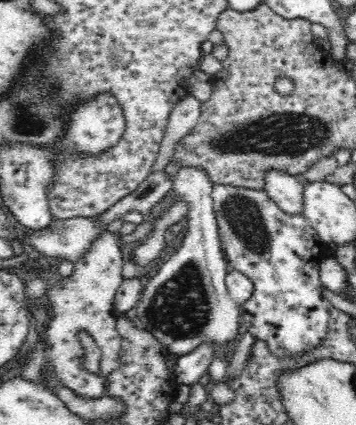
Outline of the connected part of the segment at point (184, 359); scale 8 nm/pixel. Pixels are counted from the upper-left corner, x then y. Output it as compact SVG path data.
M202 344L194 352L177 358L173 366L173 375L178 384L196 384L207 373L215 350L211 344Z

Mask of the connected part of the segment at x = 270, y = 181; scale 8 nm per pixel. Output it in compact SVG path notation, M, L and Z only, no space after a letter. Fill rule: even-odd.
M275 168L264 172L264 191L282 211L291 216L302 216L302 181L299 176L291 175Z

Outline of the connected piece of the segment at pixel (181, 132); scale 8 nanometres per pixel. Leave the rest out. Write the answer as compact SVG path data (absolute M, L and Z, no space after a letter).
M188 93L184 98L180 98L177 104L174 105L165 130L165 136L160 145L158 156L152 164L152 168L150 168L150 173L164 171L164 168L166 168L172 158L172 152L174 152L178 140L184 138L184 136L196 126L202 114L201 104L202 102Z

